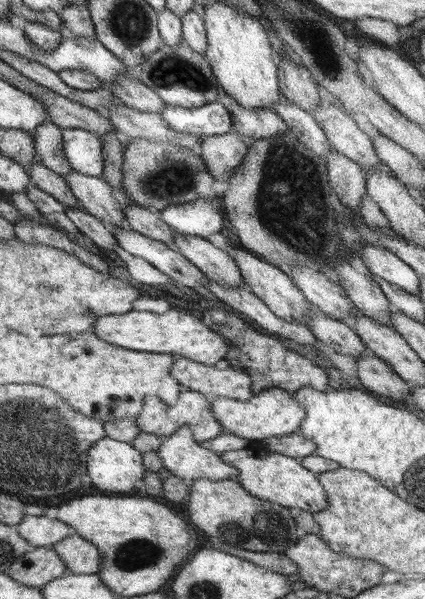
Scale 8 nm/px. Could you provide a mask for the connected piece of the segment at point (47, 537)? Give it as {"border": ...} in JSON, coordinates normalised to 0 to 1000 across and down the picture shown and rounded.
{"border":[[[66,858],[54,863],[49,873],[42,873],[40,886],[78,915],[120,913],[122,908],[174,891],[172,881],[134,865],[115,866]]]}

